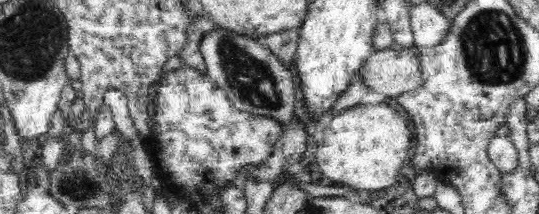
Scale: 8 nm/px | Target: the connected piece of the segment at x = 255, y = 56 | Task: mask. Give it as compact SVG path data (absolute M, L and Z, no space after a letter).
M219 27L203 38L200 53L208 77L225 90L235 108L254 115L270 115L282 123L282 130L289 128L291 120L295 118L293 74L269 50L269 47L255 39Z

